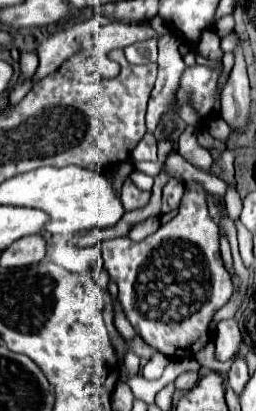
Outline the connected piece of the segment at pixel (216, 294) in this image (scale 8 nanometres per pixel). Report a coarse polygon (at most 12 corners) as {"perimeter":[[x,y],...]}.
{"perimeter":[[198,183],[140,243],[104,241],[126,319],[196,355],[234,285]]}

